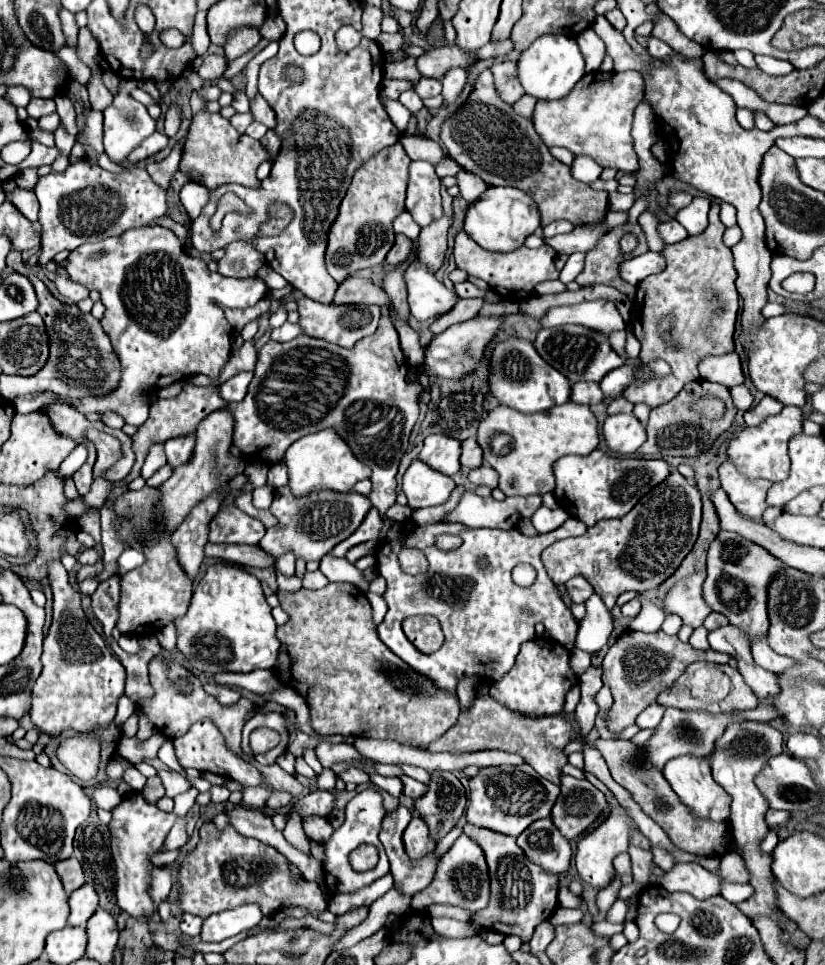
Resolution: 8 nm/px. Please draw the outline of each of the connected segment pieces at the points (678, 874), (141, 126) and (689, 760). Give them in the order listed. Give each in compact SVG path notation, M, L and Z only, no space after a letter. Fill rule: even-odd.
M677 863L661 879L661 887L667 891L687 891L693 897L707 899L719 895L719 877L703 869L699 863Z
M121 81L121 93L103 111L103 143L105 153L113 163L121 163L139 141L155 131L155 119L147 113L147 107L129 95L135 81Z
M695 755L675 757L675 759L667 761L667 765L663 767L663 775L669 781L669 785L673 787L673 791L679 795L679 799L687 807L691 807L697 817L727 821L727 809L729 809L731 797L727 797L725 789L719 789L719 785L715 785L715 781L711 777L711 765L709 765L707 757L695 757Z

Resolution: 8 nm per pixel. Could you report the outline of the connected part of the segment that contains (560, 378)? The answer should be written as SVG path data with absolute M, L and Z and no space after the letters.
M511 337L495 347L491 359L491 393L507 405L523 413L539 413L551 409L551 405L563 405L571 397L571 383L565 375L553 369L547 361L539 357L535 347L525 341Z

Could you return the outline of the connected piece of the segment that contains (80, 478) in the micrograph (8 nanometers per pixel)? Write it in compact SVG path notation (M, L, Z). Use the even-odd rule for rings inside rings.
M87 441L87 447L89 447L89 459L87 459L87 463L73 475L73 481L75 481L75 487L77 487L79 495L89 493L91 483L93 483L93 465L95 465L95 459L97 459L95 447L93 447L91 441Z

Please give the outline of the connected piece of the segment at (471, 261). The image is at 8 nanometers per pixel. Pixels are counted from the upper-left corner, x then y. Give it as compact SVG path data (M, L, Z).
M459 231L455 237L455 249L453 249L453 257L459 269L467 271L473 277L483 279L495 293L499 293L503 299L507 301L521 301L533 295L535 285L549 281L549 279L557 279L559 271L555 267L555 249L549 245L543 245L539 249L527 249L527 247L519 247L515 251L509 253L493 253L487 251L483 247L479 247L465 231Z

